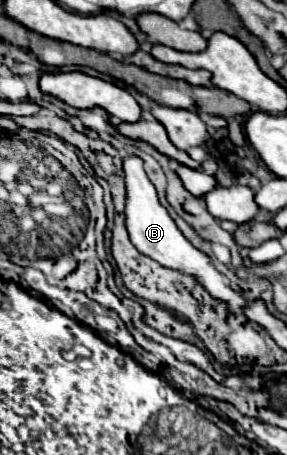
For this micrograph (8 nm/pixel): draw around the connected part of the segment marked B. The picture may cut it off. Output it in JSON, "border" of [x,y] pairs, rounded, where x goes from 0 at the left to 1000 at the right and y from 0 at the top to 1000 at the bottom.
{"border":[[[436,343],[429,374],[436,374],[436,400],[443,400],[443,510],[449,510],[463,541],[491,558],[547,571],[561,585],[672,607],[735,646],[735,655],[791,668],[798,690],[819,690],[819,695],[847,690],[861,659],[833,642],[805,637],[805,629],[791,624],[791,611],[763,593],[749,593],[735,571],[707,554],[672,545],[659,536],[659,527],[624,510],[624,501],[610,497],[610,488],[582,470],[582,462],[554,448],[540,409],[519,400],[519,391],[498,374],[498,356],[470,343]]]}

